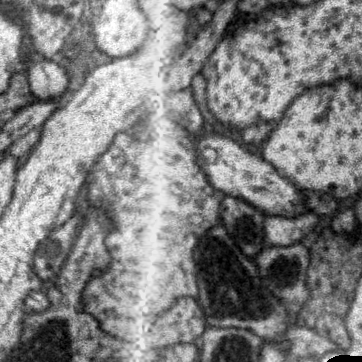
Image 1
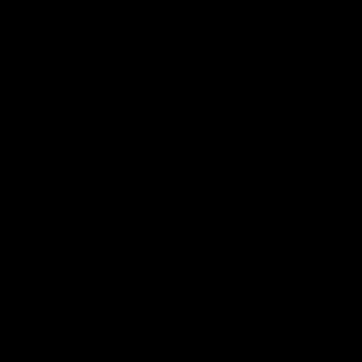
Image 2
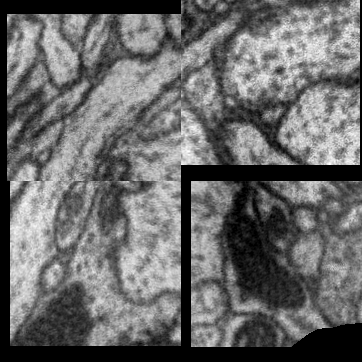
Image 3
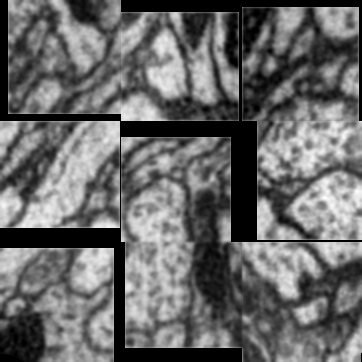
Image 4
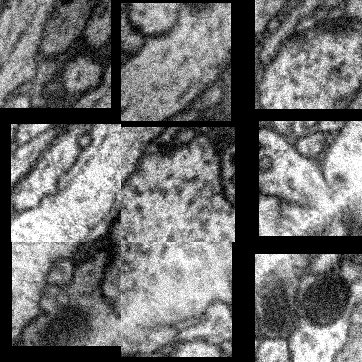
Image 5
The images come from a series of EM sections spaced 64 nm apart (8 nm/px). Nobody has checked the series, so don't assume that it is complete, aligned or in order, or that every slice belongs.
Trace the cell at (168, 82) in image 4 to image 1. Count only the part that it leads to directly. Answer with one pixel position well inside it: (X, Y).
(120, 32)

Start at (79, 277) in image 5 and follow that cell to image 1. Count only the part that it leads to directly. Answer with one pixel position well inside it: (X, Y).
(59, 351)

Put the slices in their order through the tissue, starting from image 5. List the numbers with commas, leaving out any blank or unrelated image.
5, 1, 3, 4

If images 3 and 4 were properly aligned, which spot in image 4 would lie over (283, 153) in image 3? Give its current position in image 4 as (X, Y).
(293, 221)

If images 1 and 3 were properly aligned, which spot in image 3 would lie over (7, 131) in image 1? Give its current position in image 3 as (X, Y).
(28, 127)

